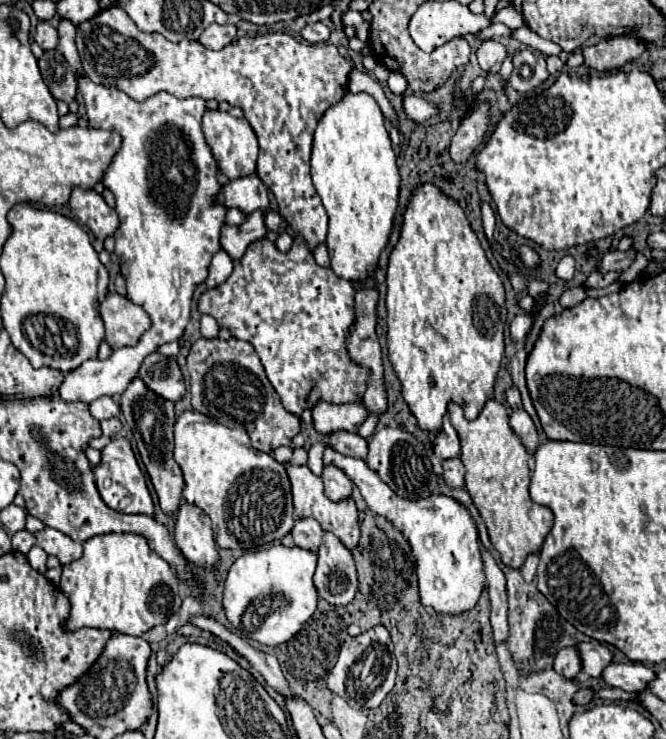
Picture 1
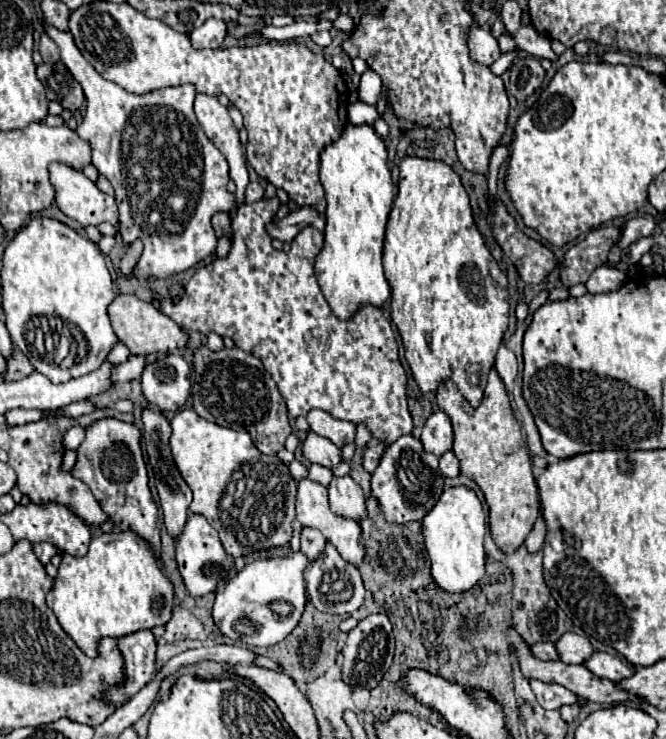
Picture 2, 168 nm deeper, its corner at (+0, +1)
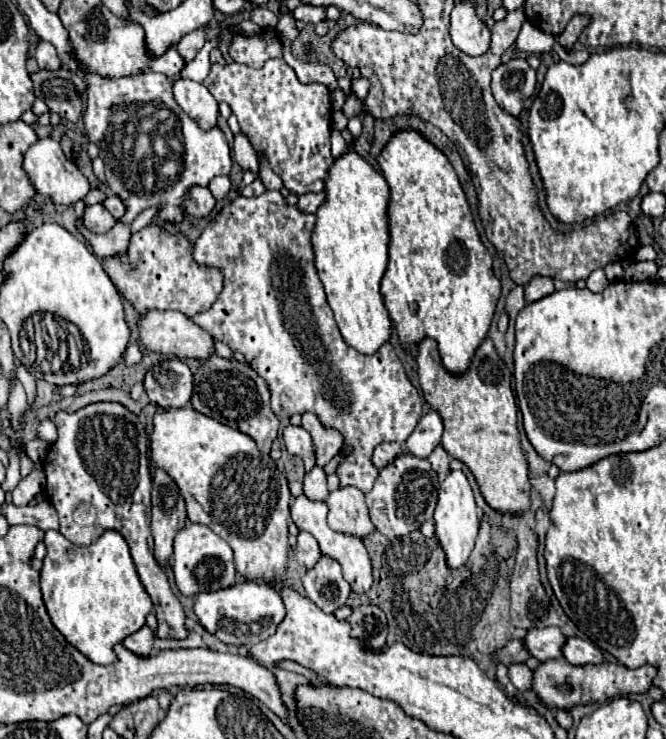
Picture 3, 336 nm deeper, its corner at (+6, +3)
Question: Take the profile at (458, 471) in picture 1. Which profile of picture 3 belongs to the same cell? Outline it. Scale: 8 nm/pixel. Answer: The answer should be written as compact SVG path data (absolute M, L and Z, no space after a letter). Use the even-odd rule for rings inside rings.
M436 446L434 452L428 456L432 468L438 472L438 474L448 474L450 472L450 456L446 454L446 450L442 446Z

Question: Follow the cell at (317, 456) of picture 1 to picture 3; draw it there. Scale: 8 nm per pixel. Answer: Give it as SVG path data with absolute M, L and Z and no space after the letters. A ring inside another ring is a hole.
M314 466L304 476L304 494L310 500L326 500L328 488L326 488L326 472L322 466Z

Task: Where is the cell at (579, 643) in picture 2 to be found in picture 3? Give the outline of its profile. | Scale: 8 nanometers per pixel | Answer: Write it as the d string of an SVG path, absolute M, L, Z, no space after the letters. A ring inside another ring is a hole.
M552 626L552 628L528 630L524 644L534 658L538 658L540 662L546 662L546 660L562 658L562 648L564 648L566 640L568 638L562 634L562 630L558 626Z

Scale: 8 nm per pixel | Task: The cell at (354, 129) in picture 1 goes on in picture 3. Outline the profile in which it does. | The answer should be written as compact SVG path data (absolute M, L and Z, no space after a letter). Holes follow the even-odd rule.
M348 150L330 166L328 176L324 180L324 192L326 198L316 212L316 226L312 234L314 264L344 340L362 354L374 354L380 348L380 344L384 344L390 338L392 326L388 310L384 306L384 296L380 292L380 280L388 264L388 182L356 150Z

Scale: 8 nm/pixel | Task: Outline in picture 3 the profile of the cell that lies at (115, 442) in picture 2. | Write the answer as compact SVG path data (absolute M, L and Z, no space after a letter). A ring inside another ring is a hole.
M116 402L90 404L72 414L58 412L54 424L58 428L58 440L52 444L44 460L44 494L58 510L60 534L78 546L88 546L108 528L118 530L126 538L138 576L154 602L158 618L156 636L186 638L186 618L182 606L168 584L164 568L154 558L154 542L150 534L152 480L146 460L148 436L144 424ZM80 504L90 504L96 510L96 520L90 526L74 522L74 512Z

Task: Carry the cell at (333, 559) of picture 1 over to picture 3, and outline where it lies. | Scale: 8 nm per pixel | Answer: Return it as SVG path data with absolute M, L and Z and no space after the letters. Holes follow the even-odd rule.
M326 554L320 556L314 568L306 570L302 584L306 590L306 598L326 614L342 608L352 592L350 584L342 578L340 564Z

